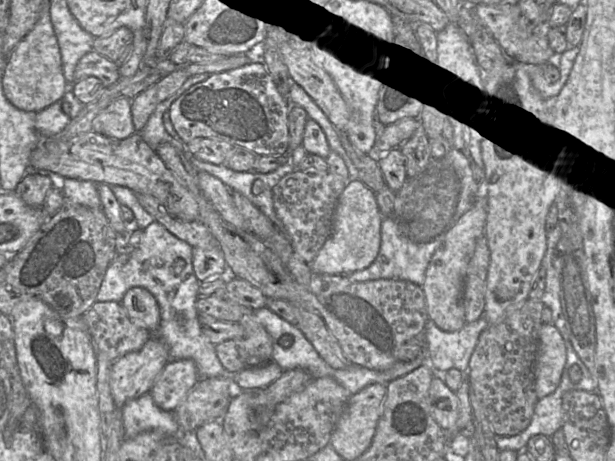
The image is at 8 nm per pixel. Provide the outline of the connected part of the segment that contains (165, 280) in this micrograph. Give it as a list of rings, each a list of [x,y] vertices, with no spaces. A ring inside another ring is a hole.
[[[154,221],[142,230],[139,247],[129,255],[125,264],[109,264],[97,294],[97,302],[121,303],[130,288],[147,289],[156,298],[161,315],[160,325],[152,334],[167,346],[170,360],[192,359],[200,379],[225,376],[227,372],[217,356],[216,345],[204,335],[198,321],[196,303],[201,282],[195,276],[192,258],[193,247]],[[177,258],[185,261],[185,267],[178,275],[173,272],[173,263]]]

